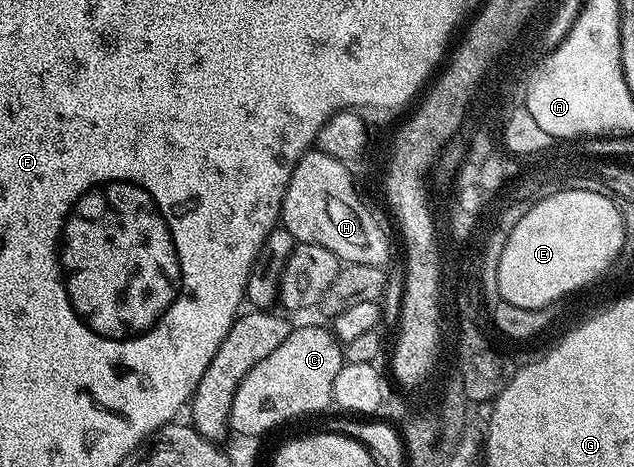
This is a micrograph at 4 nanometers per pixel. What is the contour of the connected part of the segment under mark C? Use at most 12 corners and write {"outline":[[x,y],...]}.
{"outline":[[290,329],[243,376],[230,431],[330,409],[343,346]]}

